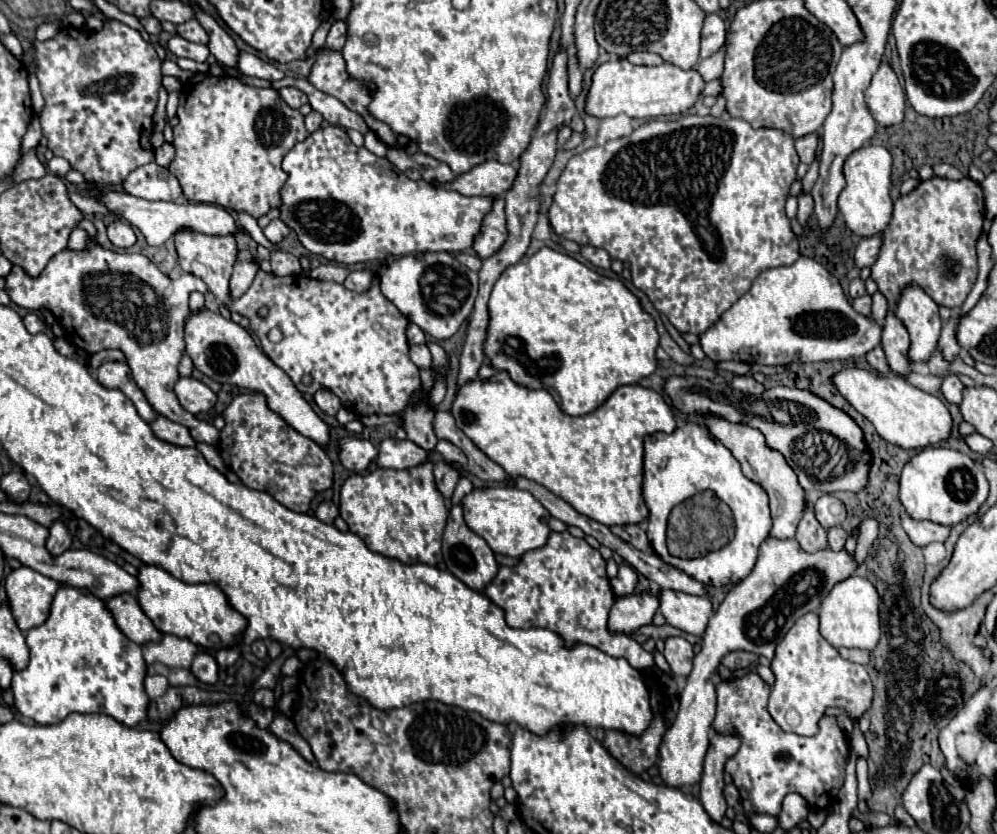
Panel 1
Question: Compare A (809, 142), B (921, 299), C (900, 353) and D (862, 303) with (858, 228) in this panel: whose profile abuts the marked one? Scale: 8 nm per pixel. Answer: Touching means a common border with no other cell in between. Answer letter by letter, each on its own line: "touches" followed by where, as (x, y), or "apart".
A: apart
B: apart
C: touches (890, 218)
D: apart

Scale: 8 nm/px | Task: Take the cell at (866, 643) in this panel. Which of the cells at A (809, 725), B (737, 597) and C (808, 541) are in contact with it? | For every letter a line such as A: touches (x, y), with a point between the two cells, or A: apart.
A: touches (821, 634)
B: touches (832, 589)
C: apart

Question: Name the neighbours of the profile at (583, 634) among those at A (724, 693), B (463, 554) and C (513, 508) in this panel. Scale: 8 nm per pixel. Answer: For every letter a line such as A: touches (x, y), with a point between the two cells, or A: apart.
A: apart
B: touches (492, 579)
C: touches (538, 547)

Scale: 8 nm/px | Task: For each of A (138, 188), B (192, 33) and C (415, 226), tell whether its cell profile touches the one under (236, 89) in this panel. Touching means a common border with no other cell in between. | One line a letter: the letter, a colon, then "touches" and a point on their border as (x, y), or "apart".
A: touches (178, 182)
B: apart
C: touches (285, 170)

